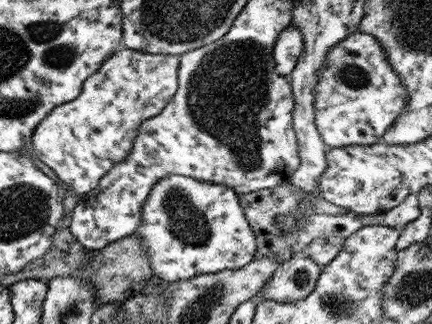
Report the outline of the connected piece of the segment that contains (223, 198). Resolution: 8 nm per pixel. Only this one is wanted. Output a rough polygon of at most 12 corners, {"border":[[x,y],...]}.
{"border":[[161,178],[134,234],[165,283],[256,256],[240,197]]}

